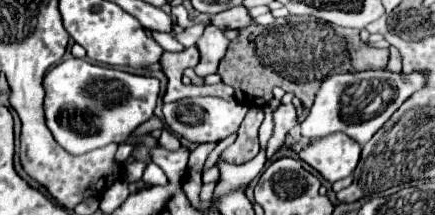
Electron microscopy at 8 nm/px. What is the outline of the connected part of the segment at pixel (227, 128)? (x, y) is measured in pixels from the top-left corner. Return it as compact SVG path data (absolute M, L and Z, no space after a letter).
M191 97L191 99L181 99L175 103L165 103L163 105L163 115L165 115L165 123L171 129L173 135L177 135L179 139L185 139L189 143L201 143L201 141L211 141L211 143L219 143L223 139L227 139L229 135L235 135L241 119L245 117L249 107L241 105L239 101L231 99L219 99L219 97Z

